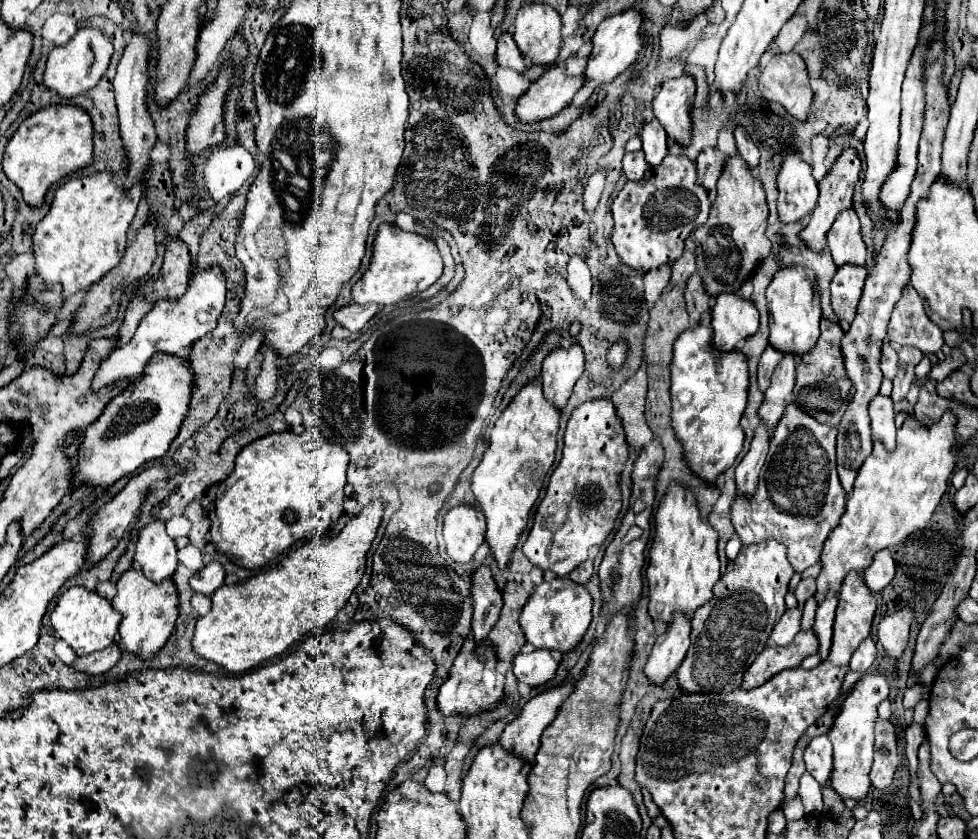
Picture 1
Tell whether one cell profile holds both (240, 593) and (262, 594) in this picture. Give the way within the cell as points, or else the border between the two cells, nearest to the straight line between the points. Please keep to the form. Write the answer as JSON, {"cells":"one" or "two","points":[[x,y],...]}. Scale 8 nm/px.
{"cells":"one","points":[[251,589]]}

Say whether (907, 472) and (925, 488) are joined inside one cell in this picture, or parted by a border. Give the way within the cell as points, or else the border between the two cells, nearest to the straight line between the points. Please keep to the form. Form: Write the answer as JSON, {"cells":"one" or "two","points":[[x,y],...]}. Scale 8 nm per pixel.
{"cells":"one","points":[[917,486]]}

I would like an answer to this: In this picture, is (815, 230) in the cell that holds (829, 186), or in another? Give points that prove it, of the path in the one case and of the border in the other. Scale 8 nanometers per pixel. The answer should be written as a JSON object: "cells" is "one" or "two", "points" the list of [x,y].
{"cells":"one","points":[[824,207]]}

